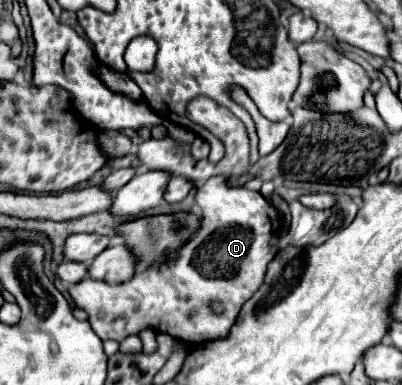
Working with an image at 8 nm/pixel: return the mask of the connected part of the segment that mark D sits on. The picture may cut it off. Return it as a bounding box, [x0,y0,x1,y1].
[68,176,282,344]

